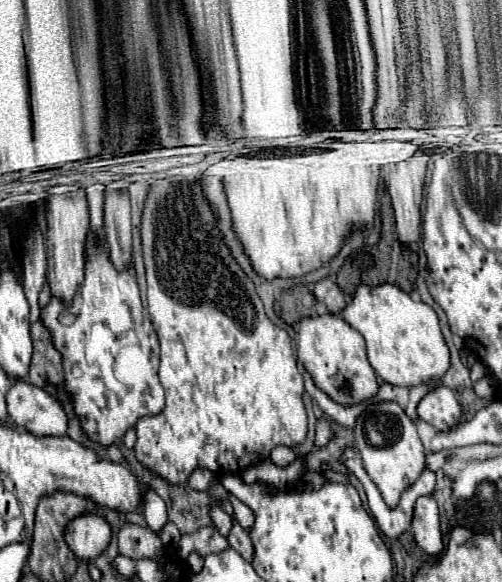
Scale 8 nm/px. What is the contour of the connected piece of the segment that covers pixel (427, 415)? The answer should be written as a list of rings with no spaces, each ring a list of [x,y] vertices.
[[[437,387],[431,393],[427,393],[421,399],[417,413],[419,413],[419,419],[435,427],[435,431],[447,431],[459,425],[463,415],[457,393],[447,387]]]

